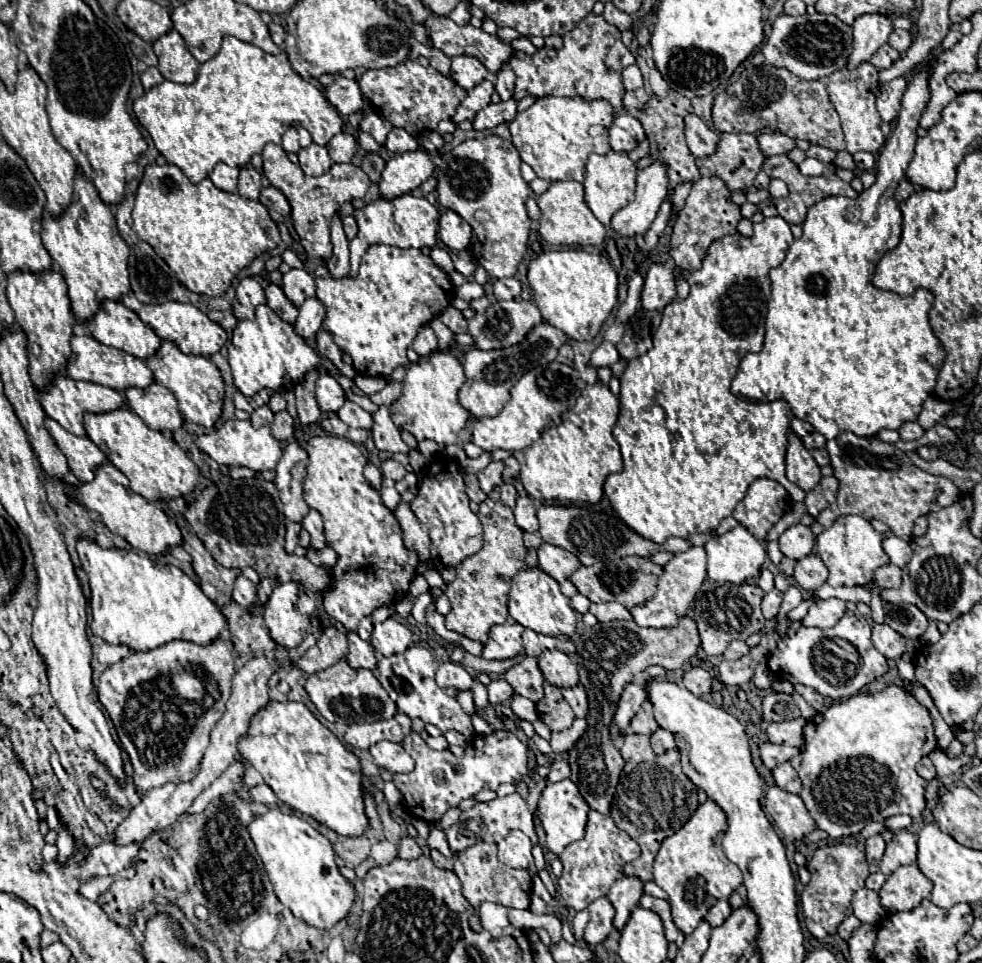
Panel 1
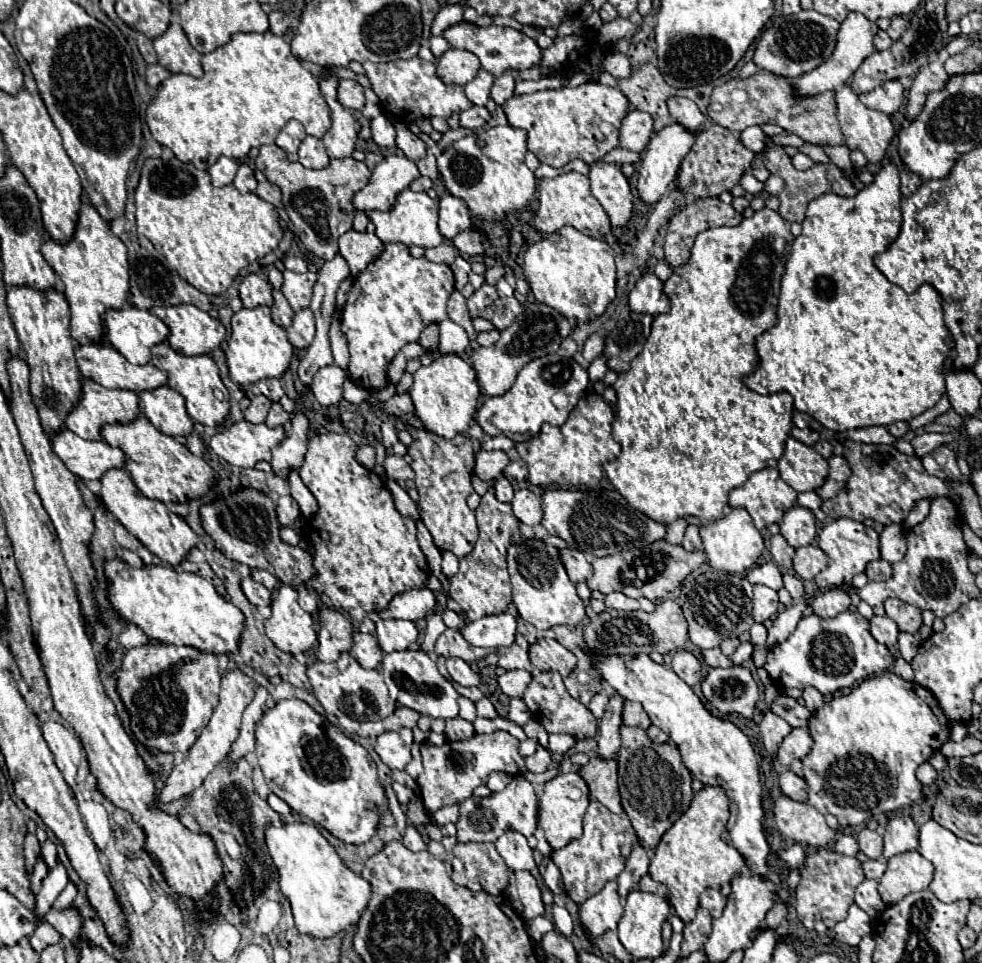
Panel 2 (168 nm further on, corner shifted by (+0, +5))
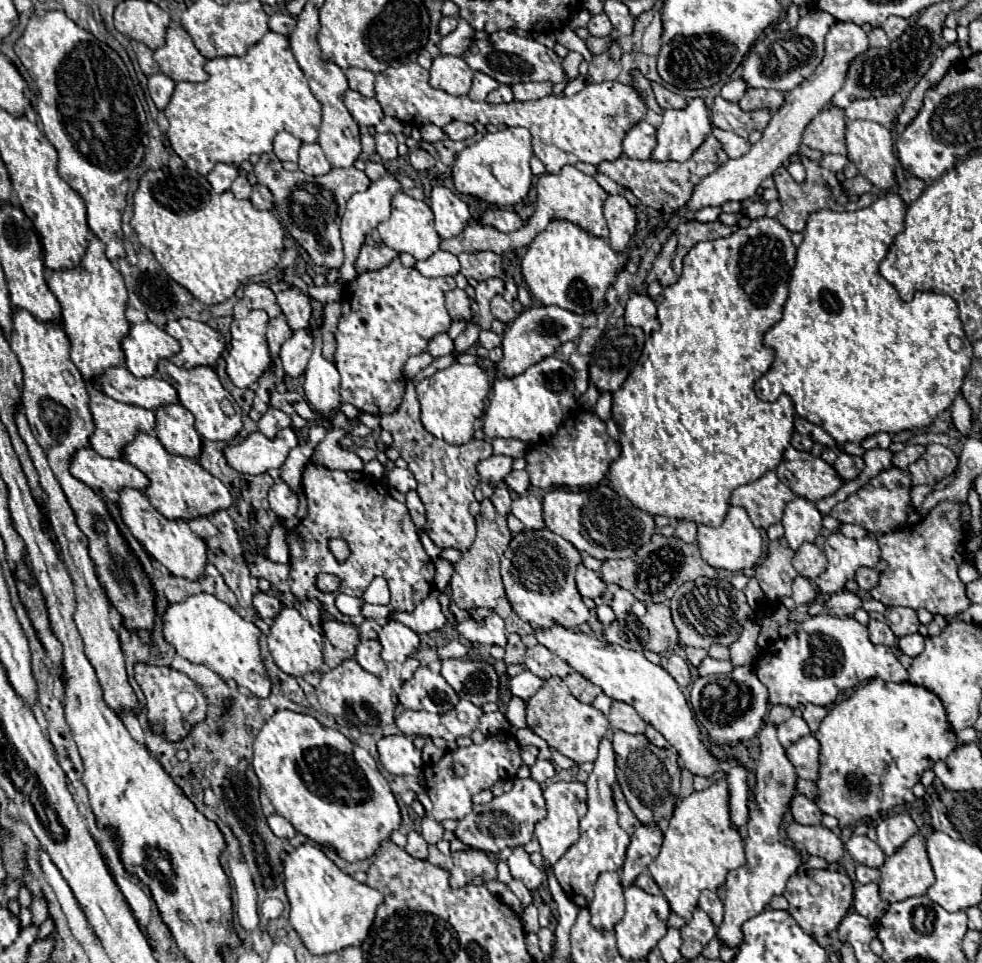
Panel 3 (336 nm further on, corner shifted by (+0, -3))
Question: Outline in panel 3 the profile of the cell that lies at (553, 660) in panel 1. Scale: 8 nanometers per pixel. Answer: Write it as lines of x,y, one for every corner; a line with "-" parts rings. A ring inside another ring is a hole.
535,644
535,646
529,646
527,652
525,652
525,658
523,658
523,664
527,670
531,670
535,676
539,678
551,678
551,676
559,676
559,678
565,678
569,672
571,672
571,666
561,660
557,654
549,652
545,646
541,644

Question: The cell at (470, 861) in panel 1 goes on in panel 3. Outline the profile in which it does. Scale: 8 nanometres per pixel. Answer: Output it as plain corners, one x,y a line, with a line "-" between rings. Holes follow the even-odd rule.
479,850
469,852
453,852
453,870
451,870
451,886
461,888
473,880
473,876
483,876
485,882
497,880
495,860

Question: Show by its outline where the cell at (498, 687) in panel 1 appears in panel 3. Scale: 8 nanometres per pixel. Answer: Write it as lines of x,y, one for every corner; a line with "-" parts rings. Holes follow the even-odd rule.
523,670
521,674
517,674
517,676
513,676
509,680
511,694
515,694
515,696
519,696
523,700
529,700
541,686
545,686
545,680
541,680
539,676
531,674
529,670

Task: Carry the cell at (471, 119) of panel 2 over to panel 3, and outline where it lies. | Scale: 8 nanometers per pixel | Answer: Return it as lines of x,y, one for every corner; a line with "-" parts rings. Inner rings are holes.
451,122
451,124
443,126
443,132
449,140
467,140
467,138
475,136
475,128
467,122

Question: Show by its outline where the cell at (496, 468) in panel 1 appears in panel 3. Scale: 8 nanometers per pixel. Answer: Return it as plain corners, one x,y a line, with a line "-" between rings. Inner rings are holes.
489,456
483,462
479,462
477,470
479,470
479,476
483,482
497,486
511,472
511,464
513,464
511,456

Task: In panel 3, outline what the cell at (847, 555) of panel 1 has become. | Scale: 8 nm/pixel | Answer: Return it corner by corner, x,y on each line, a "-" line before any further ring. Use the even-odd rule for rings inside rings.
833,532
825,540
827,570
815,578
817,588
823,594
833,594
843,590
845,582
851,580
861,566
873,568
881,560
877,540
865,536
861,540
845,538
841,532

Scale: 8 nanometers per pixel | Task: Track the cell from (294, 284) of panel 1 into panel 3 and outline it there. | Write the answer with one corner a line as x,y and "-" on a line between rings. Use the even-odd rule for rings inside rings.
291,288
287,292
279,292
277,294
277,304
279,304
281,312
285,314
287,324
289,324
291,330
309,328
311,304
309,304
309,298
299,288

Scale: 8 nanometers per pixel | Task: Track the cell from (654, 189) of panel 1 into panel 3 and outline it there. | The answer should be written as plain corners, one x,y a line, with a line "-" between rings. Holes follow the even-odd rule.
703,98
687,100
683,110
665,110
663,122
657,128
657,148
653,160
685,162
711,134
709,110

